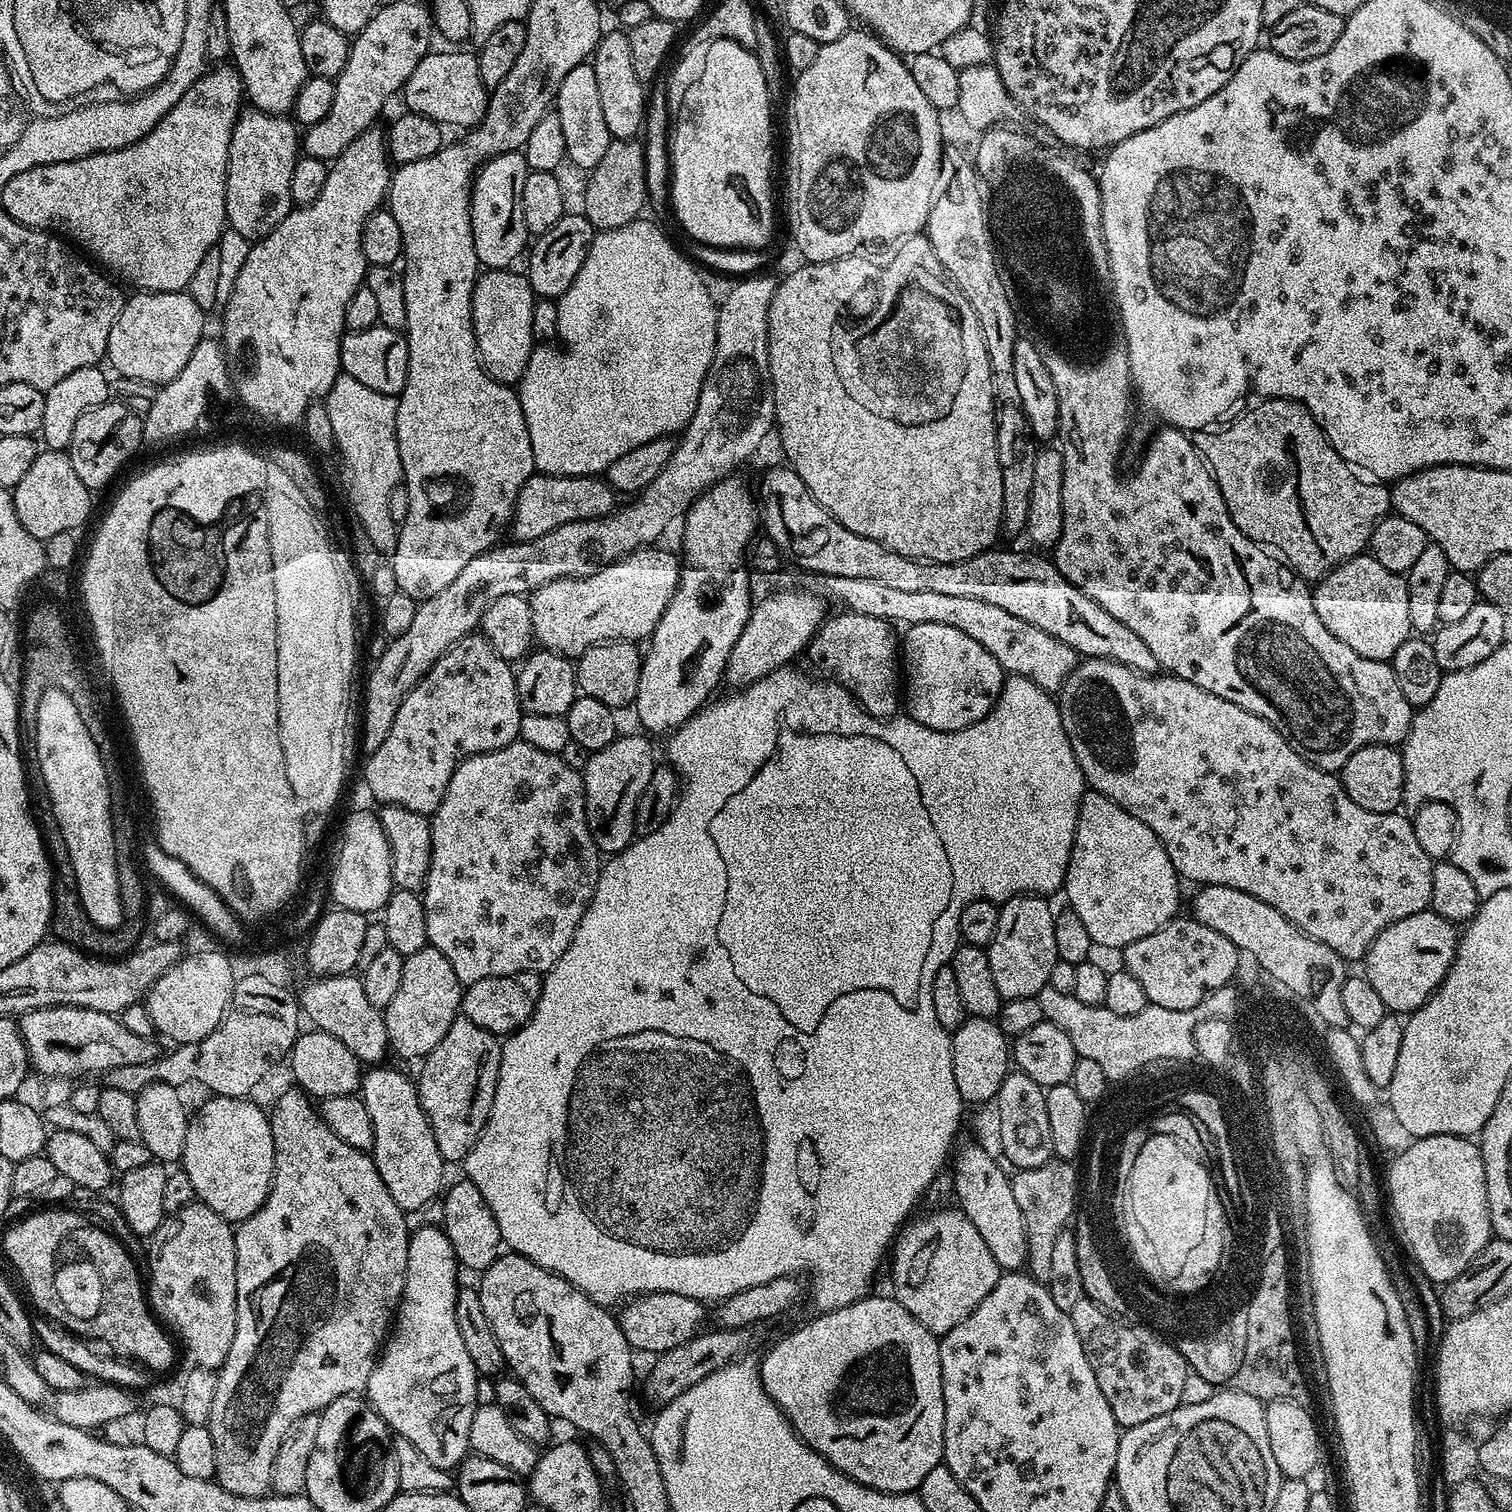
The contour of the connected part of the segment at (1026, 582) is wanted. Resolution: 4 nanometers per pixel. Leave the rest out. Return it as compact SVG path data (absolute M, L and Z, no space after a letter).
M781 466L772 468L760 480L758 488L758 520L766 531L767 539L772 540L780 551L792 556L804 568L816 572L820 576L841 576L842 578L874 578L897 590L908 592L936 592L938 594L951 594L965 598L979 598L981 602L990 602L990 606L999 606L1000 609L1014 614L1014 618L1022 618L1022 622L1030 622L1030 626L1038 626L1038 630L1046 630L1046 634L1054 634L1058 642L1066 642L1076 653L1084 658L1106 658L1118 662L1135 672L1156 674L1161 671L1158 658L1154 658L1142 638L1130 630L1130 626L1122 626L1118 618L1110 618L1094 598L1086 598L1078 586L1074 586L1064 575L1056 569L1055 563L1048 560L1047 555L1031 556L1028 552L996 552L989 550L978 554L974 558L966 558L962 562L949 564L931 564L928 560L911 560L870 538L862 538L862 534L854 534L842 526L842 522L826 511L806 490L806 482L798 478L793 468Z

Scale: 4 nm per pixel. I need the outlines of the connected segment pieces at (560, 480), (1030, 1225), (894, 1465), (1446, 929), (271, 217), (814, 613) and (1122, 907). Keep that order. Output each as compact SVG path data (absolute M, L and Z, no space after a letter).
M534 474L522 486L522 490L516 499L516 505L512 511L512 519L510 521L510 536L513 541L533 540L534 538L542 538L542 534L550 534L554 530L558 530L558 526L566 526L570 522L578 522L579 520L593 520L594 518L602 518L609 516L617 507L617 493L614 491L607 479L595 476L546 476L543 474Z
M1050 1159L1042 1166L1019 1169L1011 1177L1014 1202L1022 1210L1022 1222L1026 1226L1028 1262L1026 1271L1042 1285L1047 1285L1052 1268L1054 1242L1065 1231L1064 1224L1073 1219L1078 1201L1078 1168L1067 1160Z
M869 1294L863 1300L855 1300L852 1304L847 1304L845 1308L836 1308L833 1312L821 1312L815 1318L813 1324L804 1324L801 1328L793 1330L789 1336L784 1336L768 1353L764 1356L764 1361L759 1361L758 1371L762 1378L762 1386L766 1390L766 1394L776 1405L784 1412L784 1416L792 1423L792 1428L803 1438L807 1444L811 1444L812 1449L822 1458L826 1458L826 1462L830 1462L842 1474L846 1474L851 1480L857 1480L860 1484L870 1486L879 1492L916 1492L920 1487L922 1478L926 1478L926 1474L930 1474L930 1470L934 1470L934 1466L938 1466L944 1458L944 1395L942 1394L942 1366L940 1365L940 1342L936 1333L926 1330L926 1326L922 1326L922 1322L918 1322L918 1318L914 1318L914 1314L910 1314L910 1310L906 1310L891 1295L876 1296L877 1294Z
M1425 910L1394 922L1374 938L1362 961L1363 975L1386 1002L1389 1013L1417 1012L1440 987L1456 957L1458 928L1438 913Z
M248 106L241 111L240 117L230 138L230 154L226 170L226 224L228 228L238 230L242 238L259 242L270 235L292 211L294 205L290 198L290 174L298 159L297 125L284 116L271 116L257 108Z
M776 592L773 596L768 596L764 601L757 603L753 607L750 618L738 634L738 642L734 642L734 650L730 650L730 658L726 662L722 680L725 685L729 684L729 689L743 690L766 678L774 670L791 665L796 655L803 653L807 649L809 642L816 637L816 631L819 630L829 615L830 608L826 603L825 597L812 592Z
M1088 790L1080 800L1080 813L1074 834L1074 846L1066 870L1062 896L1068 899L1067 907L1086 925L1093 945L1122 950L1146 934L1154 934L1166 926L1177 915L1180 908L1181 877L1176 875L1174 866L1162 846L1162 842L1146 826L1138 822L1134 814L1122 810L1110 798Z

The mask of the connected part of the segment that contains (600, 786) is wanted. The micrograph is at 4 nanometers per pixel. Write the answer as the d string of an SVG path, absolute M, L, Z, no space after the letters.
M617 735L610 746L602 746L602 750L591 753L582 770L584 778L584 801L586 802L586 822L597 848L604 854L615 854L627 848L637 839L636 811L642 798L642 790L646 790L646 782L650 782L650 774L658 767L658 760L652 757L652 744L647 735Z

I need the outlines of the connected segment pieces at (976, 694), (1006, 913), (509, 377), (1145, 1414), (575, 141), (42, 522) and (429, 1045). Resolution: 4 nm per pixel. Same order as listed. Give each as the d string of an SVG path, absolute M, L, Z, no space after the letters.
M938 622L914 624L905 632L902 676L906 681L907 715L930 730L957 732L981 720L996 705L1006 673L986 646L974 642L962 630L938 626Z
M1015 896L1000 905L998 930L986 946L994 986L998 986L1001 1001L1037 996L1049 987L1050 970L1058 959L1054 946L1054 908L1043 896Z
M484 270L476 277L474 294L472 295L472 325L476 335L476 348L480 352L480 362L485 370L500 384L519 385L524 376L526 366L530 362L530 354L534 347L532 327L534 306L537 297L528 285L527 275L516 273L516 270Z
M1086 1295L1076 1303L1070 1315L1086 1350L1090 1370L1094 1370L1098 1387L1106 1402L1110 1402L1110 1410L1114 1410L1121 1429L1150 1422L1150 1418L1170 1414L1170 1410L1180 1407L1182 1388L1190 1369L1171 1339L1163 1340L1158 1333L1143 1328L1143 1323L1117 1318Z
M591 63L574 66L574 70L570 70L566 78L562 78L562 86L558 86L554 101L554 115L558 122L562 122L562 138L566 138L567 159L573 160L584 170L598 166L613 139L610 130L606 130L606 118L602 118L602 101L598 98L598 82L594 78Z
M41 450L34 466L20 476L18 486L11 489L11 494L18 522L22 522L22 526L26 526L26 530L41 542L54 538L54 534L75 533L92 512L93 493L84 485L82 478L78 478L67 451Z
M431 946L405 956L398 994L394 994L390 1006L383 1009L389 1049L404 1060L419 1061L436 1049L461 1012L462 985L445 956Z

